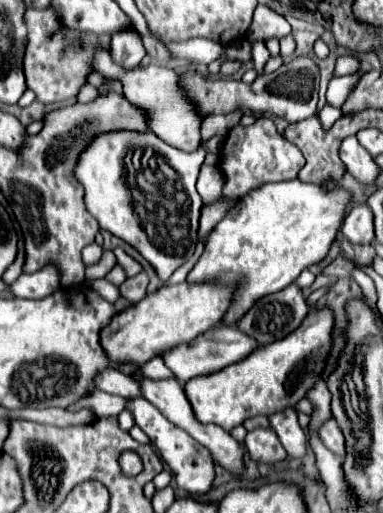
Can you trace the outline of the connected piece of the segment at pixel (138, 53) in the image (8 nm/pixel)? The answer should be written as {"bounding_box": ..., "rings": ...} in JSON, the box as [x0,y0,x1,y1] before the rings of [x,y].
{"bounding_box":[110,31,146,69],"rings":[[[130,31],[130,33],[112,35],[110,57],[114,63],[122,65],[124,69],[130,69],[130,67],[140,65],[144,55],[146,55],[146,51],[144,51],[144,45],[142,45],[142,39],[138,37],[138,33]]]}

